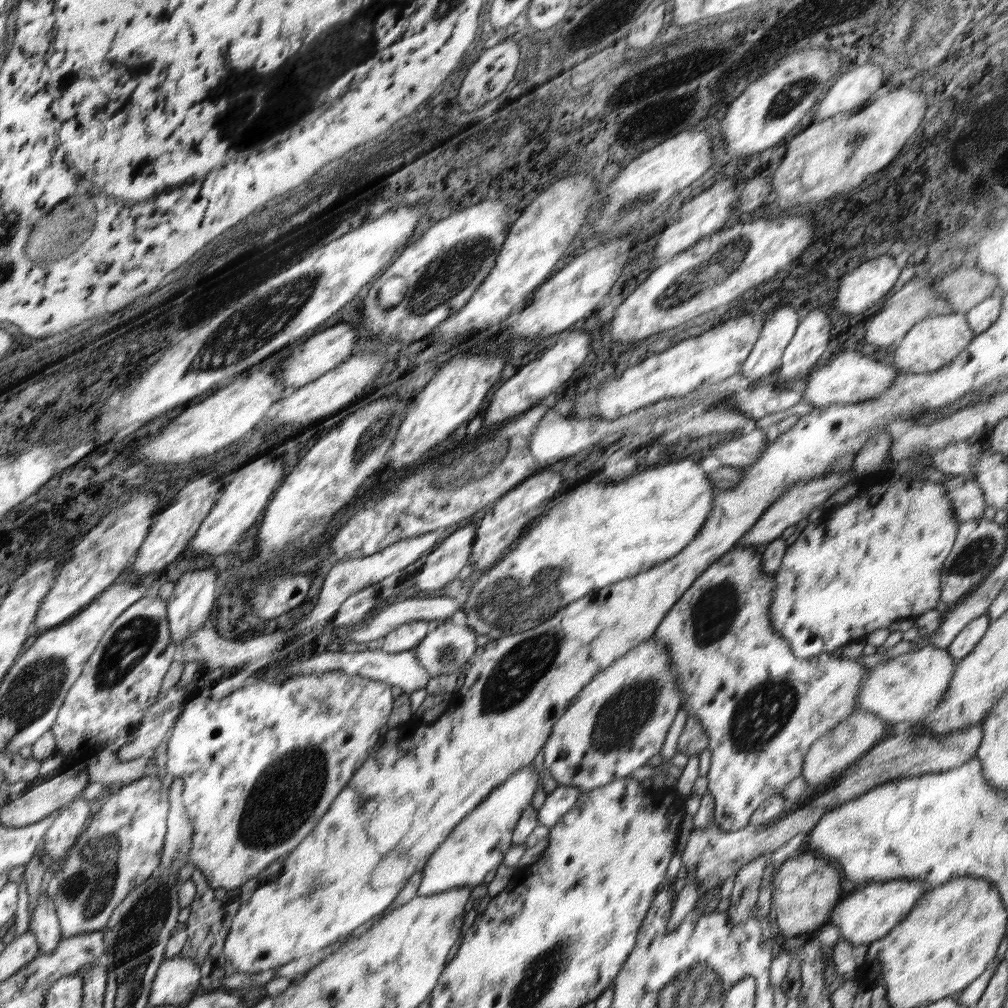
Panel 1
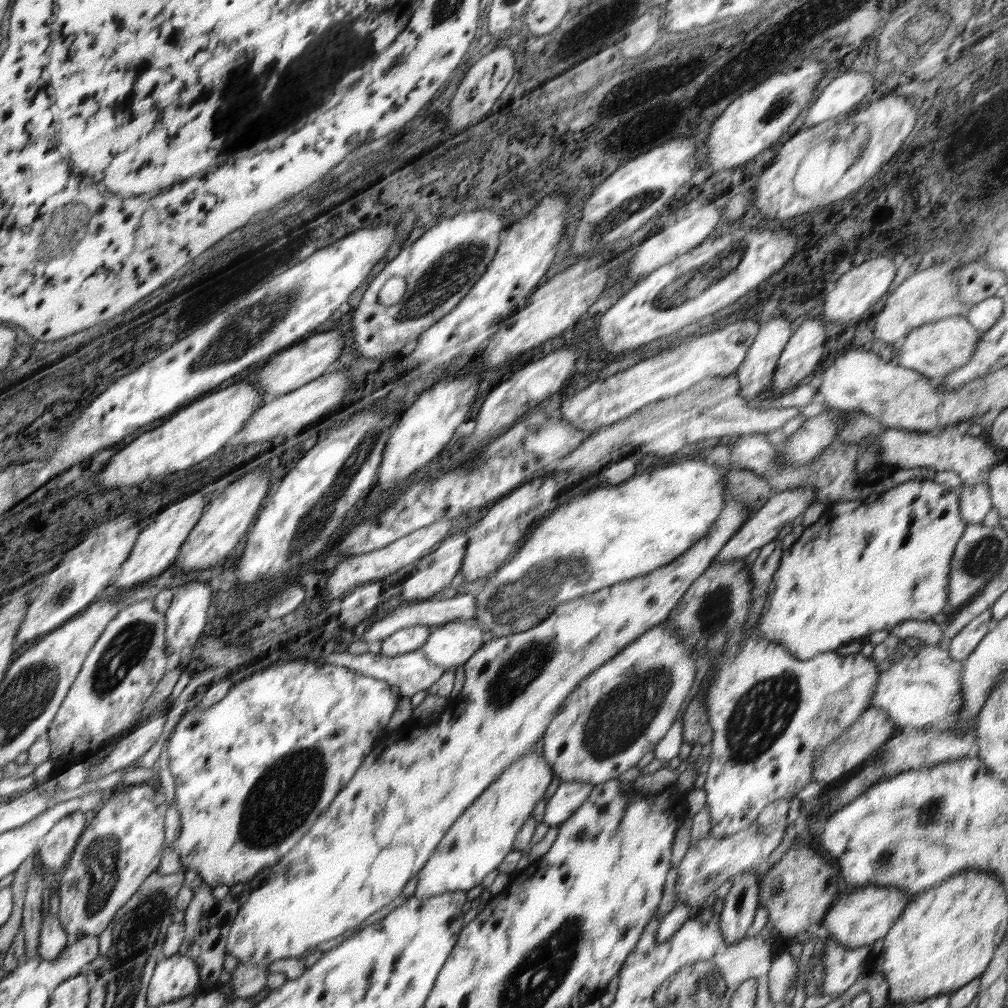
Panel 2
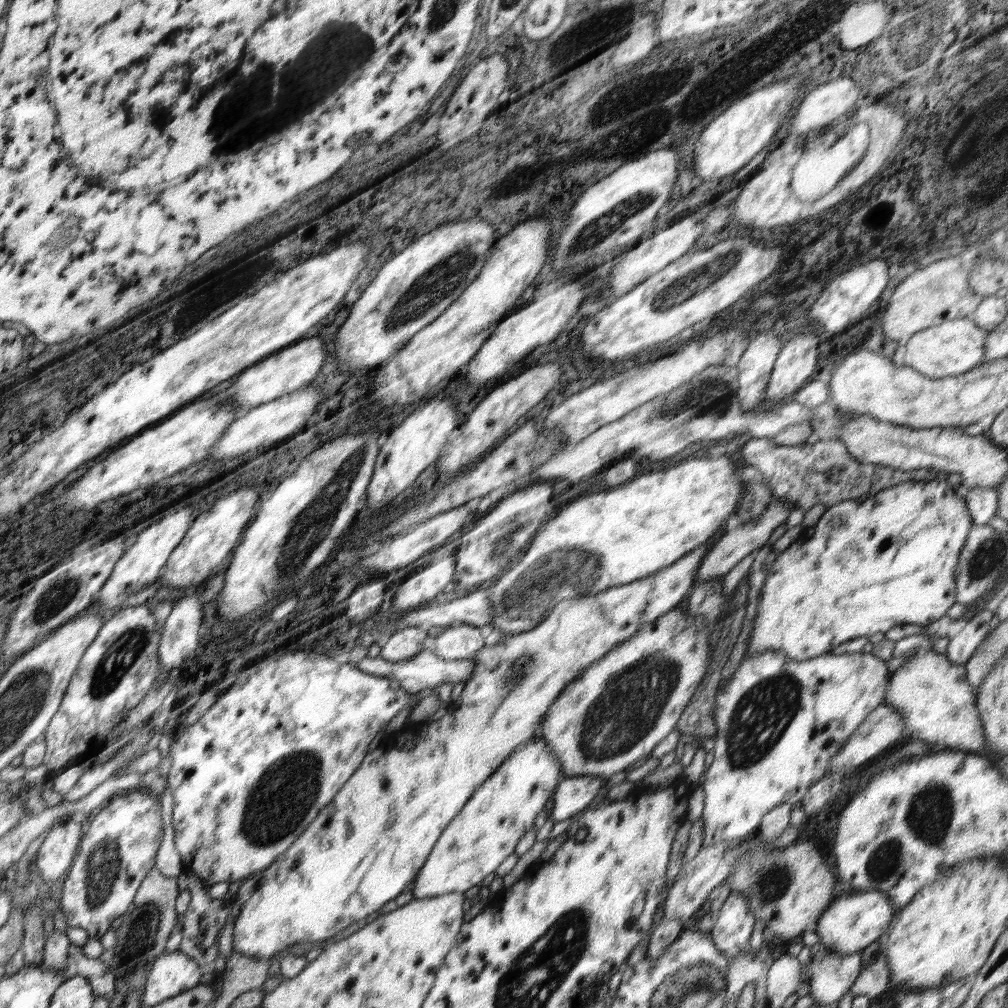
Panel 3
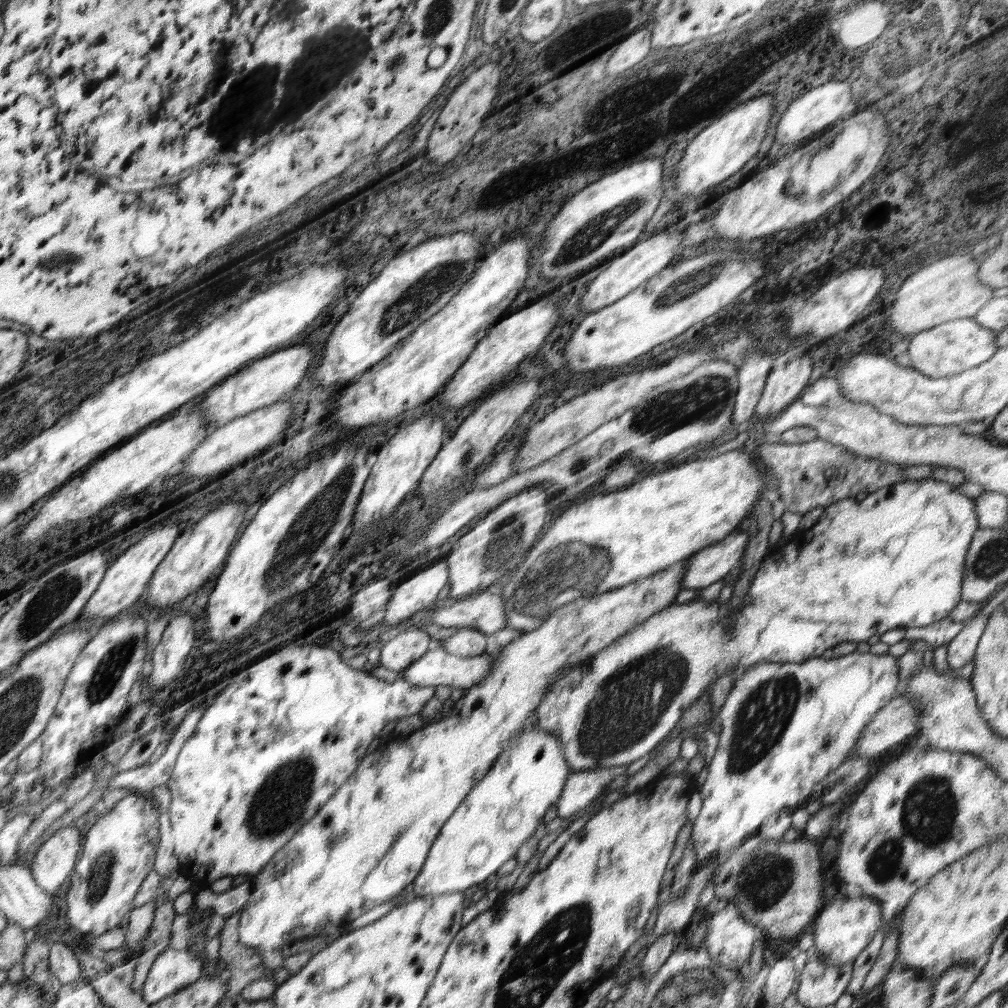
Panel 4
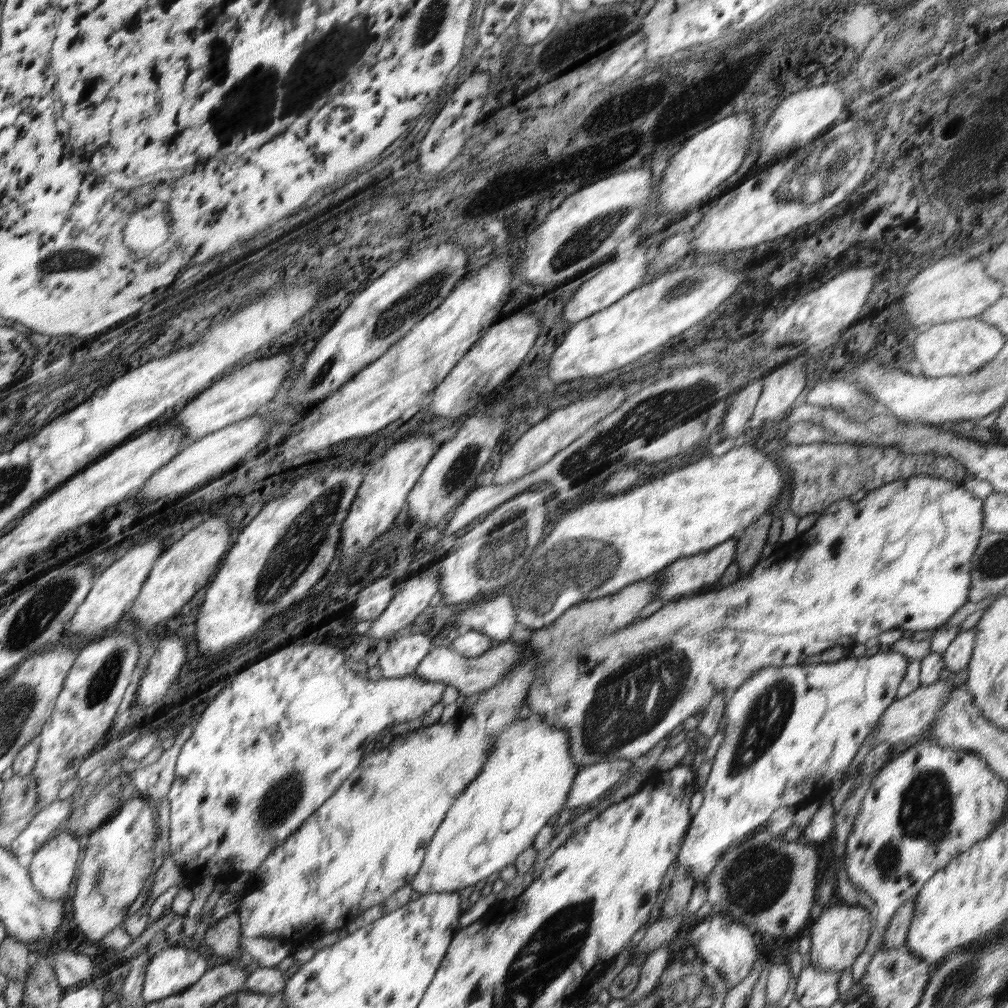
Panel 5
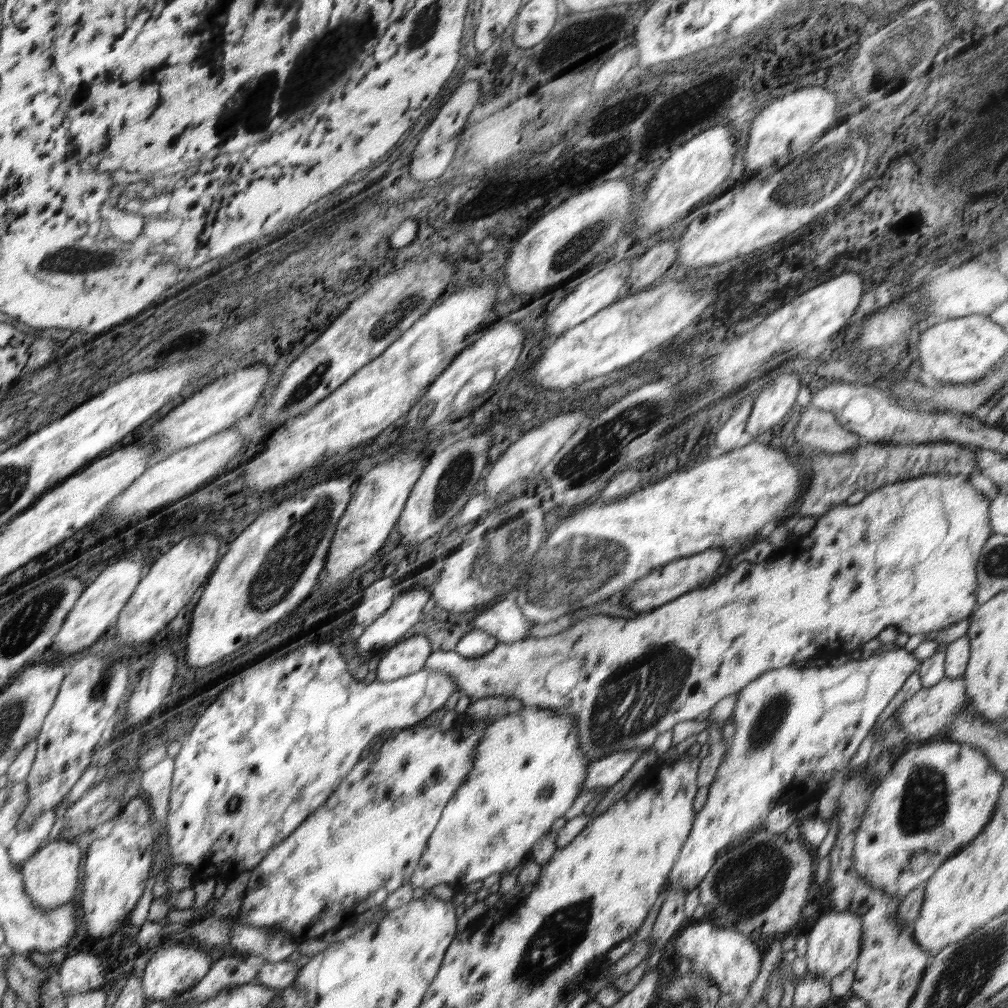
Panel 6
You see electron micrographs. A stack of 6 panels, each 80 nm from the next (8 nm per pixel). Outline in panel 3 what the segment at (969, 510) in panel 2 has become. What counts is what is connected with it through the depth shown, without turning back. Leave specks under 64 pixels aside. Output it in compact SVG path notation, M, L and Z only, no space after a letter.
M974 487L971 489L964 500L974 525L987 525L996 516L998 495L996 488Z

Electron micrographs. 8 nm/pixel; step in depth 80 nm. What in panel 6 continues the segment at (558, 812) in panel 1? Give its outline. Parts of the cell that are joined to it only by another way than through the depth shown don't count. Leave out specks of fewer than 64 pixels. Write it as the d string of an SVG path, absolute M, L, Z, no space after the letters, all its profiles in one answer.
M642 749L615 752L591 763L578 796L584 792L608 790L614 786L634 766L642 752Z

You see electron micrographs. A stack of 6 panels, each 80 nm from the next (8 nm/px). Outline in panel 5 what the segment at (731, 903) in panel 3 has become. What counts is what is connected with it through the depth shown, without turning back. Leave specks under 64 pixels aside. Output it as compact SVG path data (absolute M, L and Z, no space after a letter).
M729 915L706 918L696 925L688 936L688 944L696 951L697 958L705 960L709 968L717 970L725 978L727 990L738 986L752 970L758 960L753 931L743 923L735 923Z

